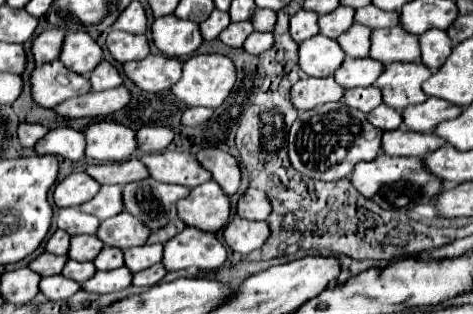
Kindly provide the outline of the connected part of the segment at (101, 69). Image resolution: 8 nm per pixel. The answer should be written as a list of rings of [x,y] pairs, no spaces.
[[[101,61],[89,77],[93,91],[105,91],[105,89],[113,89],[123,85],[123,75],[117,71],[115,65],[111,65],[109,61]]]

